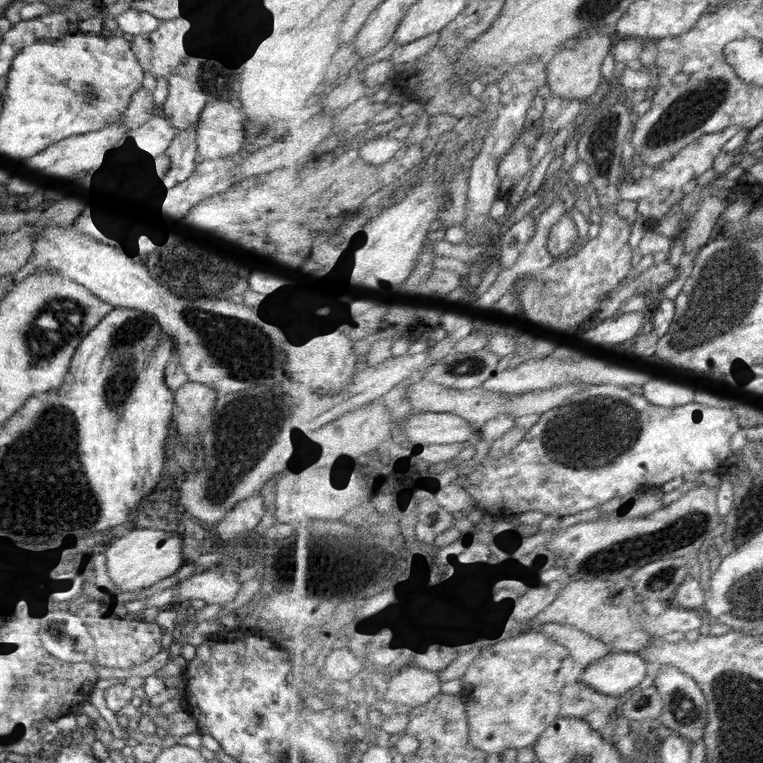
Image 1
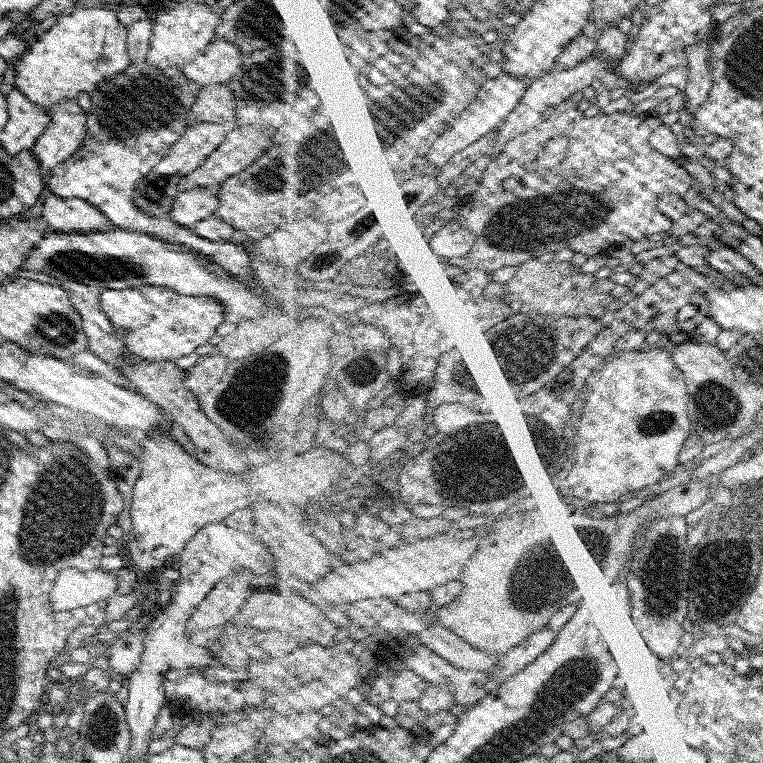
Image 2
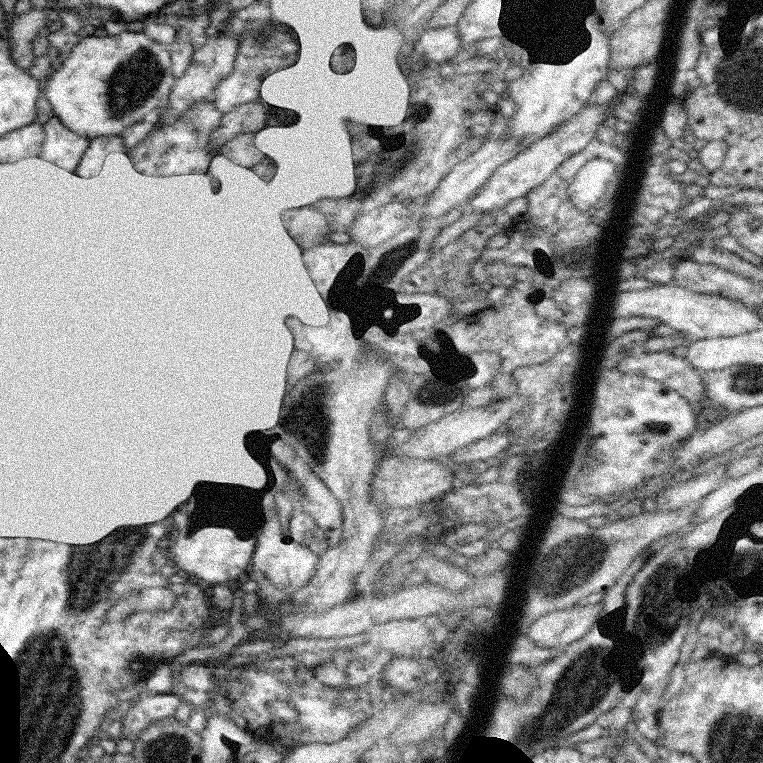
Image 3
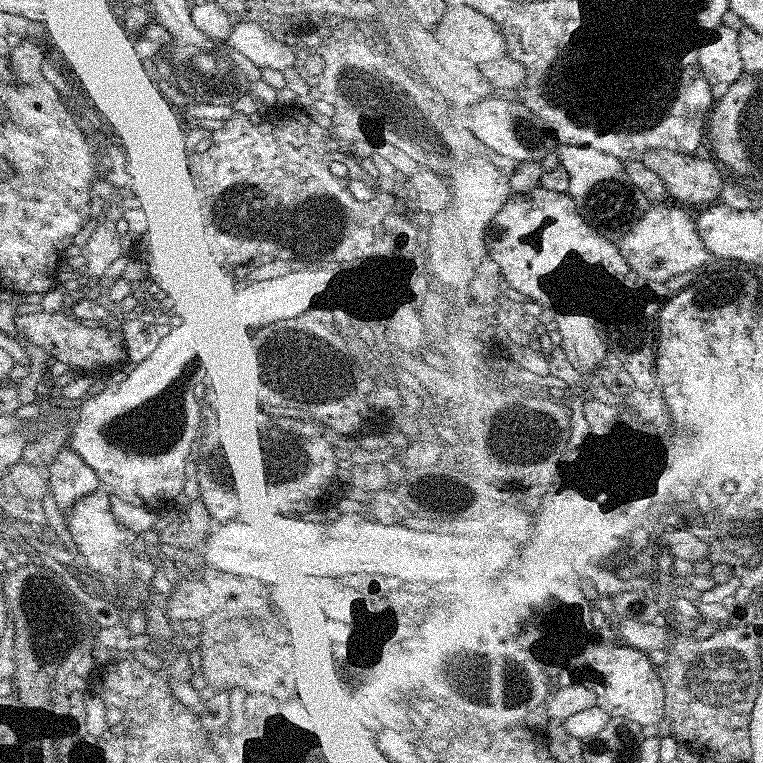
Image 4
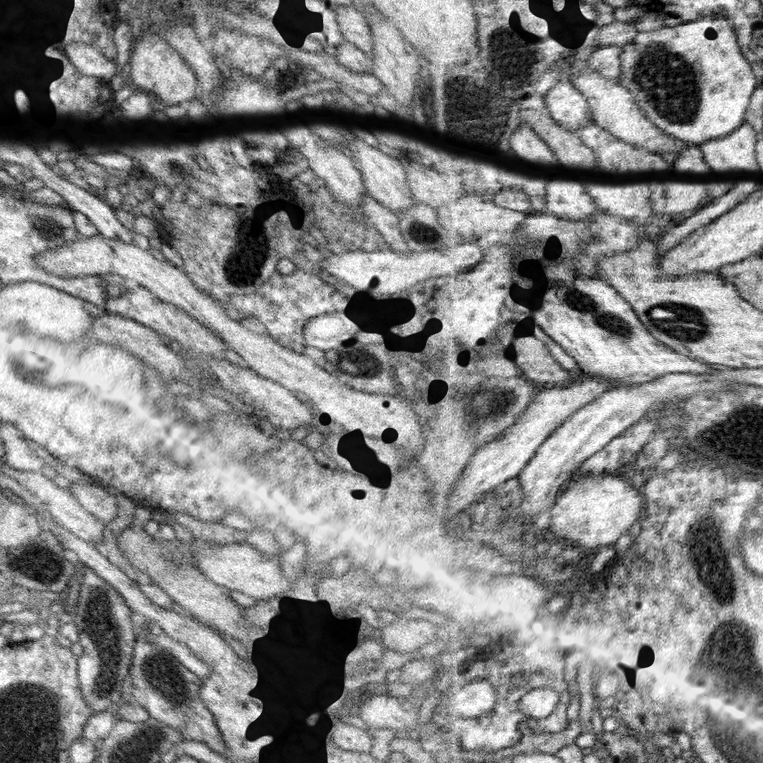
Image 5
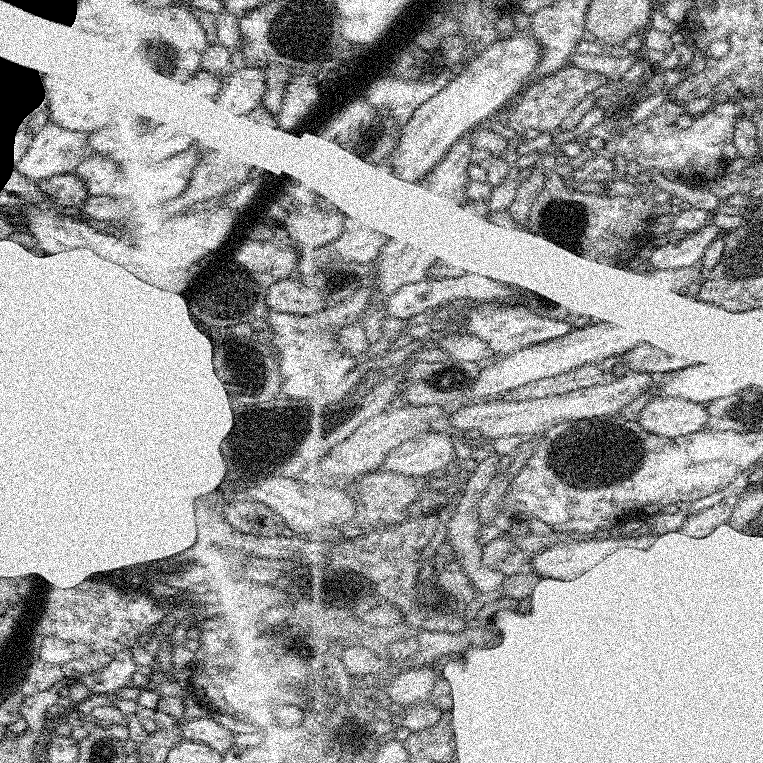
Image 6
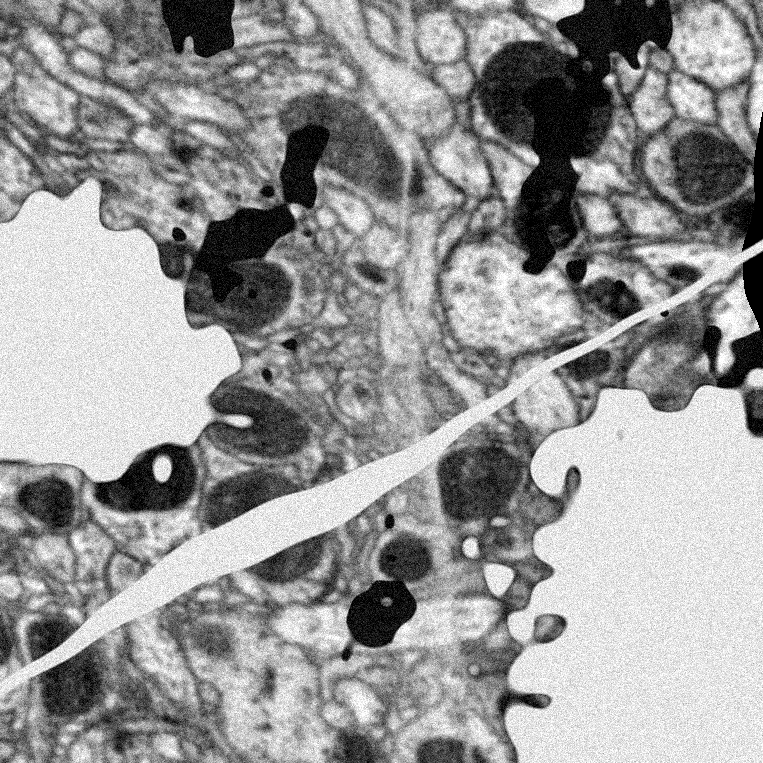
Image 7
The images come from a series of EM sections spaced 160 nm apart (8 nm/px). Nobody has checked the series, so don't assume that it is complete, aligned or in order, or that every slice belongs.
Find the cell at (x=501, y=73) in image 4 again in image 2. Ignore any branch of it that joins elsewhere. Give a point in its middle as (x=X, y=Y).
(x=214, y=103)

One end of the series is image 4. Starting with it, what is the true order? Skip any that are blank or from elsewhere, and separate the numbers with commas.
4, 7, 2, 3, 5, 6, 1

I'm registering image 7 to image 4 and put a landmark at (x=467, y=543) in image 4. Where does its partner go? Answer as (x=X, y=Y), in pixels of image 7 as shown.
(x=438, y=609)

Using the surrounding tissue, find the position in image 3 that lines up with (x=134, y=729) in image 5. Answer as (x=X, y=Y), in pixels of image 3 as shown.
(x=626, y=732)

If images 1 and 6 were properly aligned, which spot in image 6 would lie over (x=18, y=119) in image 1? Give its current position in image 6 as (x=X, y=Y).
(x=53, y=107)

